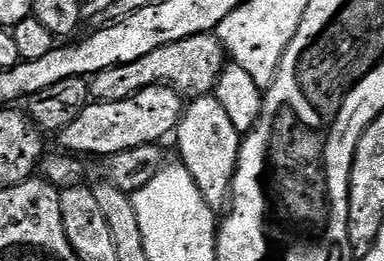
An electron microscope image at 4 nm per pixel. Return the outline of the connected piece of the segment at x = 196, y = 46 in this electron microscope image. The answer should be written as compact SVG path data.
M211 32L206 34L194 34L194 38L182 38L182 42L170 42L170 46L158 46L150 54L138 58L138 62L126 62L122 66L110 66L110 70L102 70L90 77L90 96L93 101L105 104L106 102L118 102L130 98L141 92L143 88L149 88L155 84L167 84L177 92L188 98L209 95L215 89L218 78L222 74L226 63L226 53L223 42Z

